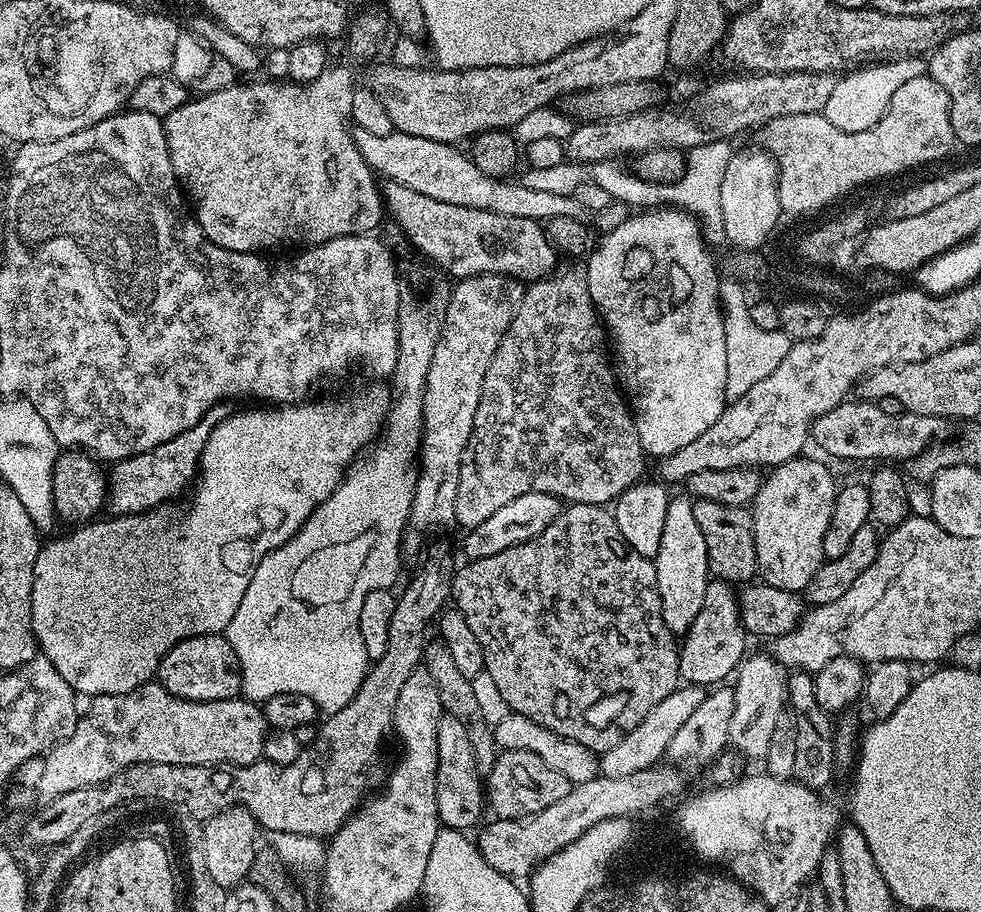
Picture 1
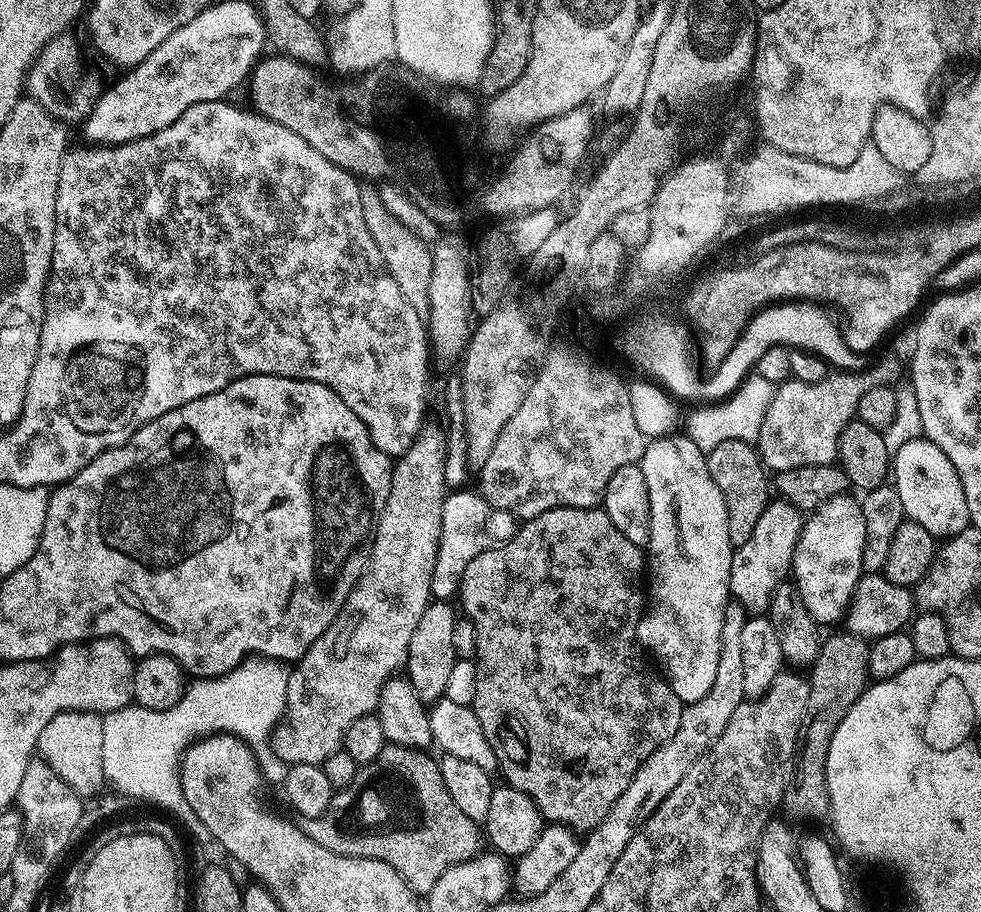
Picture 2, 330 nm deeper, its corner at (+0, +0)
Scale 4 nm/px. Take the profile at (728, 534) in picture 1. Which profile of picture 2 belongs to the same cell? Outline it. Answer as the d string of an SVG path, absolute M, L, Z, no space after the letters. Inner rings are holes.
M738 440L714 446L714 450L707 452L706 459L710 478L714 478L714 486L722 490L722 498L726 502L726 530L730 530L730 542L733 546L739 546L750 538L758 518L762 518L762 510L766 510L768 505L769 469L764 467L756 444Z

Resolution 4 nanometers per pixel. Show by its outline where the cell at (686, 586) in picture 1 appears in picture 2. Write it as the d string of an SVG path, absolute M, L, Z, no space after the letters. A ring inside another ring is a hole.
M687 434L655 437L645 447L639 466L650 494L650 538L646 545L646 607L638 622L636 639L662 669L680 701L684 705L693 704L714 686L724 611L730 599L728 583L734 546L730 542L730 530L726 530L726 502L722 490L710 478L706 454L694 446Z

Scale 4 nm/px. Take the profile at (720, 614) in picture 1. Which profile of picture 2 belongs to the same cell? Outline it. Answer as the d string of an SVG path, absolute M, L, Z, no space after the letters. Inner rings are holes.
M769 499L762 518L746 542L742 542L732 553L728 591L740 601L749 614L767 613L774 590L783 580L789 579L792 571L794 550L798 546L800 532L804 529L805 517L800 509L788 499Z

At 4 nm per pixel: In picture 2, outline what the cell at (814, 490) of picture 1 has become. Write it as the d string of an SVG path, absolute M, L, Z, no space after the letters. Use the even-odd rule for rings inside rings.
M852 494L822 502L805 519L794 550L791 575L802 594L802 602L806 602L806 610L810 610L810 618L814 618L817 624L827 626L845 619L854 590L861 576L865 575L862 562L865 546L866 518L862 518L860 500Z

